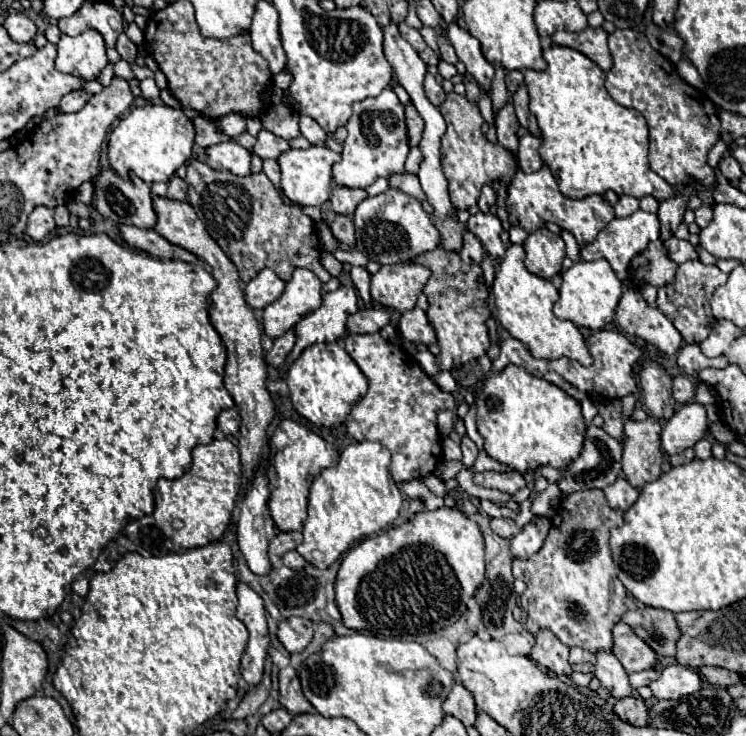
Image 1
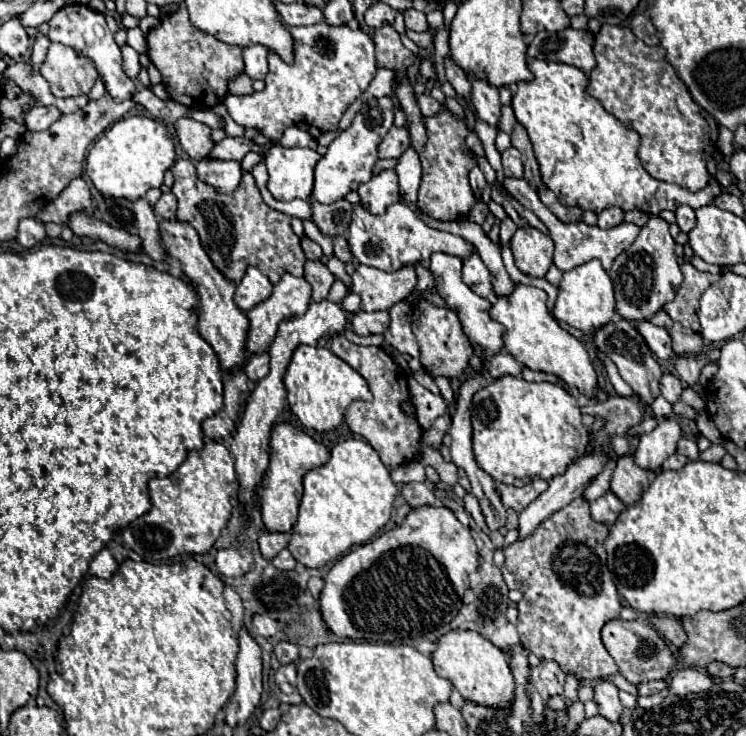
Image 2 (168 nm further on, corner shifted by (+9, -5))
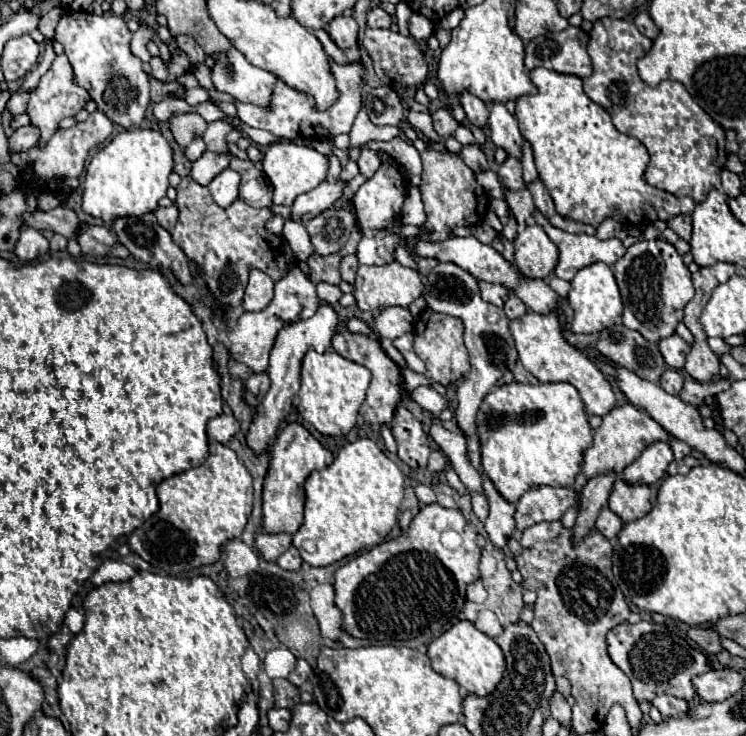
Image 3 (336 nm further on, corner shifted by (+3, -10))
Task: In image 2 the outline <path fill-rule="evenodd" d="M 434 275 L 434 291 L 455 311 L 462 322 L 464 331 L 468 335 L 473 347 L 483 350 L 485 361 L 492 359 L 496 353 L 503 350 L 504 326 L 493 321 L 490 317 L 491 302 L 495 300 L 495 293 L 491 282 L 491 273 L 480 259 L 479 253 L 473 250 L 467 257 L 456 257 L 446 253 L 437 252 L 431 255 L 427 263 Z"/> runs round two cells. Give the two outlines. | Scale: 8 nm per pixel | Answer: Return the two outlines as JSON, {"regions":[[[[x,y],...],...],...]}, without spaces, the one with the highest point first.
{"regions":[[[[473,250],[463,257],[462,280],[466,286],[483,299],[495,300],[495,293],[491,282],[491,273],[480,259],[479,253]]],[[[437,252],[431,255],[431,261],[427,265],[432,275],[434,275],[434,280],[436,280],[434,291],[446,301],[448,308],[455,311],[462,322],[466,335],[472,342],[472,346],[481,348],[485,361],[489,361],[496,353],[503,350],[504,326],[497,323],[497,321],[493,321],[490,317],[489,312],[492,301],[479,297],[464,284],[461,274],[462,261],[463,258],[456,257],[456,255]]]]}

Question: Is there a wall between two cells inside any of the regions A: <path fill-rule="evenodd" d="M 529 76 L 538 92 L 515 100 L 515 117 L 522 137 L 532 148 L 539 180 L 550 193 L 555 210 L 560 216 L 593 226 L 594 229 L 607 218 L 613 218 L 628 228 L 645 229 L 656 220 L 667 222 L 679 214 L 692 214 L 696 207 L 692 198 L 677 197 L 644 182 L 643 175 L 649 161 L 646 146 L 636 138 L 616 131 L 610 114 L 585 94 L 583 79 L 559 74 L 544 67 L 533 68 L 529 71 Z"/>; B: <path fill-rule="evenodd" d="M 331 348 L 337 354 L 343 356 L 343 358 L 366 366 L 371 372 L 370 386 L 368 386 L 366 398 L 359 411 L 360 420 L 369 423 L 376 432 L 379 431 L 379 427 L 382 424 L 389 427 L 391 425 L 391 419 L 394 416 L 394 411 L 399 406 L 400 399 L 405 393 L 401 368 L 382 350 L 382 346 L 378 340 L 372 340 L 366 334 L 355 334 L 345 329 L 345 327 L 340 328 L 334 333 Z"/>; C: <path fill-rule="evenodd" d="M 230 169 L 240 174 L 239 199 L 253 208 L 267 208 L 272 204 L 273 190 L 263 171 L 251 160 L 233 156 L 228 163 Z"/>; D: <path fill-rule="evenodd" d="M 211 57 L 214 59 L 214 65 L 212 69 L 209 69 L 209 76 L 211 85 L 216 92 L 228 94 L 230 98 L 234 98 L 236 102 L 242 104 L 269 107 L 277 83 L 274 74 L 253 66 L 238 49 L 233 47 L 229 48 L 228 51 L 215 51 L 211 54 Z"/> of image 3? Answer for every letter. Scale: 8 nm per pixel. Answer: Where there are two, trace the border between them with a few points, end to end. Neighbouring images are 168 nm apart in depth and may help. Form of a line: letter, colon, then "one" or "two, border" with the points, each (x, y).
A: one
B: one
C: one
D: one

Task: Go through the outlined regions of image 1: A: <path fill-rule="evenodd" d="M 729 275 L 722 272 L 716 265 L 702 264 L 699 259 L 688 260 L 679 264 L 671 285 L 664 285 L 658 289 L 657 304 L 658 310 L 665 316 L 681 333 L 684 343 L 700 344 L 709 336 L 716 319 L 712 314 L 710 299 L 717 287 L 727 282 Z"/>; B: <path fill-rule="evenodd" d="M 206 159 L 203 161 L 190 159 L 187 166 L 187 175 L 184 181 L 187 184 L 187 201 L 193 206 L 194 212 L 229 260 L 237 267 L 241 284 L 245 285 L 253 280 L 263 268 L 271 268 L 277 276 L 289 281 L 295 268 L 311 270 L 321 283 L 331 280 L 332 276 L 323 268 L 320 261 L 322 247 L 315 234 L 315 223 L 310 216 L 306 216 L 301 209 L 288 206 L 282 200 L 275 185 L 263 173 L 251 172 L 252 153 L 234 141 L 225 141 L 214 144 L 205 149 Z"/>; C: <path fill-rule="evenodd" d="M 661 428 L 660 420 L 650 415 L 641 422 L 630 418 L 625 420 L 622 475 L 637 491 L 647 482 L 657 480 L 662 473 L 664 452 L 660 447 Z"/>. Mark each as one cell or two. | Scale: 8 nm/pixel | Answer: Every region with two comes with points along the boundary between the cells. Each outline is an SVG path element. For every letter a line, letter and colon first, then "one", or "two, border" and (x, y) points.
A: one
B: two, border (204, 160), (214, 169), (231, 171), (236, 175), (242, 176), (251, 173)
C: one

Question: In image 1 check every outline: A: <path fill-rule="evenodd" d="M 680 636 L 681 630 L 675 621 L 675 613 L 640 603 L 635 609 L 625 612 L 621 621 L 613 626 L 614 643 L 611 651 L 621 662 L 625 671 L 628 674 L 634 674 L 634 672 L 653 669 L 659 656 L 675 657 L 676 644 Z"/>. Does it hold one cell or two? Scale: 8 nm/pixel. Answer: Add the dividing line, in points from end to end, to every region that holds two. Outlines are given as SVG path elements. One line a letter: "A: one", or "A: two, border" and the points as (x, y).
A: two, border (621, 621), (624, 621), (658, 656)

